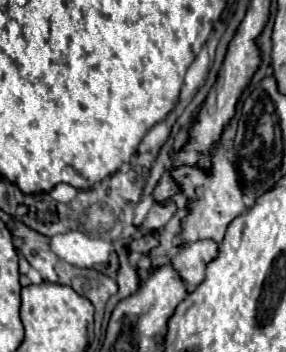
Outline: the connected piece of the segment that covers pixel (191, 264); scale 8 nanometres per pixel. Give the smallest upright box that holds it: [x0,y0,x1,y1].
[170,241,218,293]

